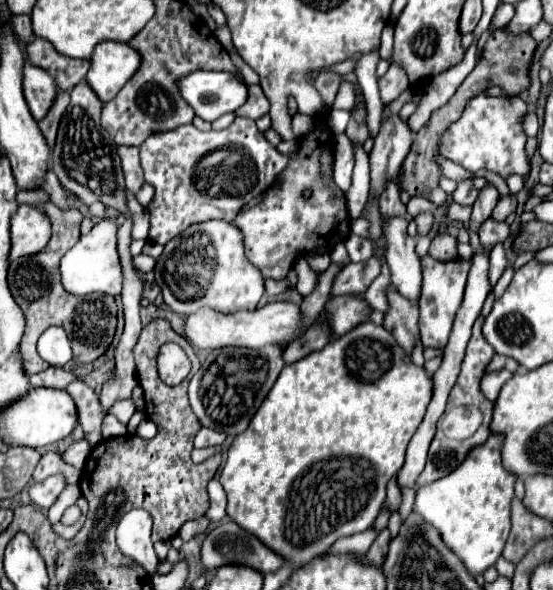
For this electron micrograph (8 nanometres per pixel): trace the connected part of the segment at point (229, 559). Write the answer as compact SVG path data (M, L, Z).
M223 522L205 534L205 540L201 544L201 564L205 572L211 572L225 564L245 564L265 574L277 570L283 564L283 560L275 552L271 552L265 544L261 544L253 534L239 528L235 522Z

